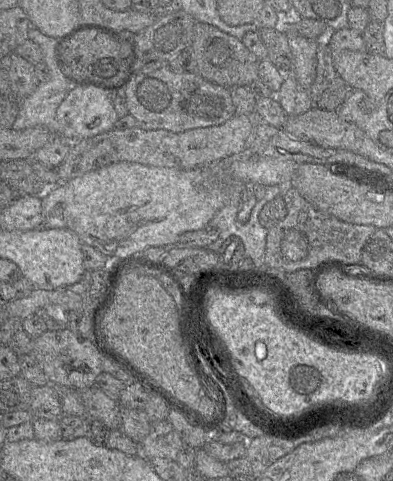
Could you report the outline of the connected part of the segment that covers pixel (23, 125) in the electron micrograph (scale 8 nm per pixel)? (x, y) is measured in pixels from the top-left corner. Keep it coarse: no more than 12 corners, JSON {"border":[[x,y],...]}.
{"border":[[29,29],[49,80],[18,100],[12,128],[44,126],[58,135],[56,112],[71,89],[56,61],[57,39]]}

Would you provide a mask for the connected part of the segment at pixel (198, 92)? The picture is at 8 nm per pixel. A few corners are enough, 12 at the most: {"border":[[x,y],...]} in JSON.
{"border":[[167,64],[124,88],[144,130],[220,125],[230,90]]}

